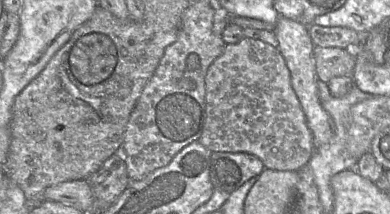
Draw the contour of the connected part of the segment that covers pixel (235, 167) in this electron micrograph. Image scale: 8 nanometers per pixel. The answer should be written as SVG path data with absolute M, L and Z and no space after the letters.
M212 152L210 179L214 188L231 194L249 179L258 177L264 168L263 162L250 153Z

